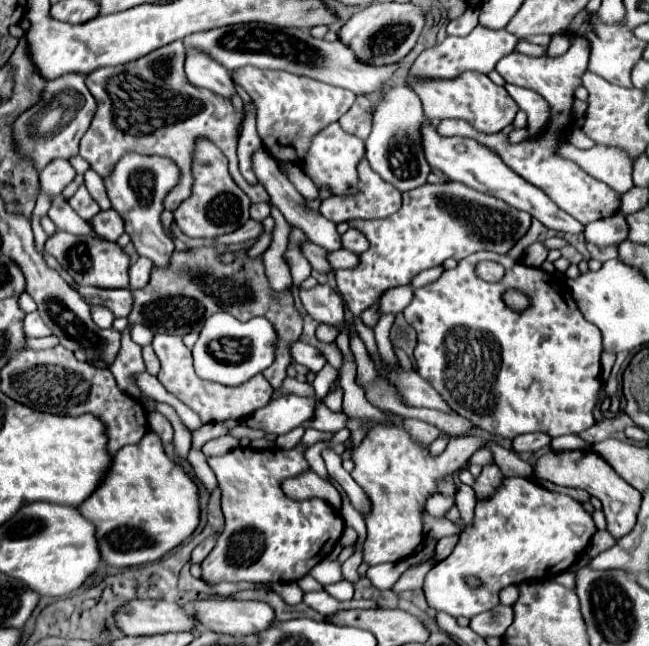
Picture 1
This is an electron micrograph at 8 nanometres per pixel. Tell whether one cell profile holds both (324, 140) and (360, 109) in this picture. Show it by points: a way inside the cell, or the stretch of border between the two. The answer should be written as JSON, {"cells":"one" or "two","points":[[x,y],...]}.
{"cells":"two","points":[[338,121],[345,133],[357,136],[360,140],[365,141]]}

